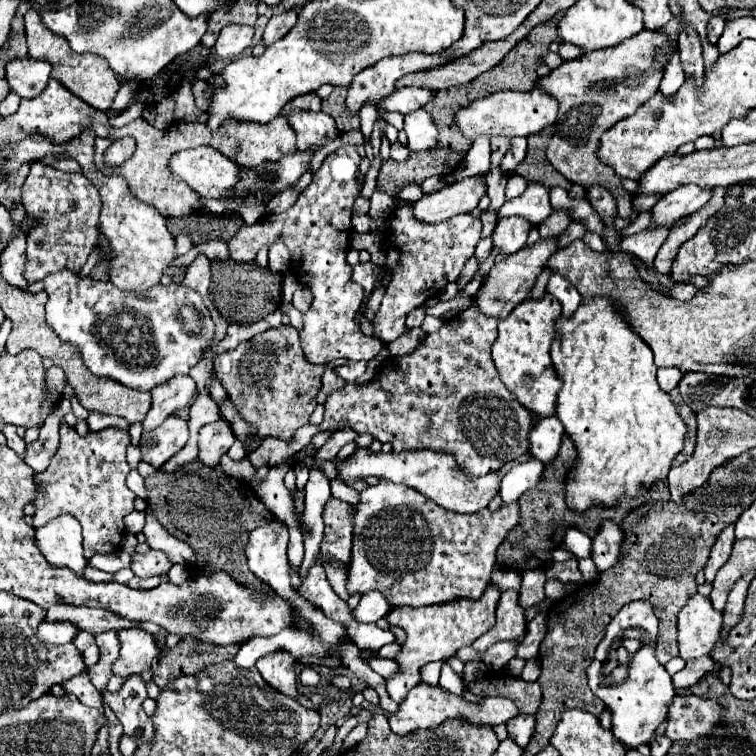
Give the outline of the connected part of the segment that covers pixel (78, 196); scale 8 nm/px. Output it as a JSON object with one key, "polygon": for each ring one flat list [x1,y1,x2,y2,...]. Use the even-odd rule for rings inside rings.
{"polygon":[[34,162,22,188,22,204,26,214,38,222,28,230,28,282,36,282,48,272,62,268,80,270,92,246,97,245,102,202,96,186,82,174,66,174,48,164]]}

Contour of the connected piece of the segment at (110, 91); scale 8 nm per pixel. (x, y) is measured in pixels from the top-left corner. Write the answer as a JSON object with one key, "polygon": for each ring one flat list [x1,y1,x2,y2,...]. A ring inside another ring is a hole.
{"polygon":[[28,10,26,16,26,38,28,38,28,56,34,60,46,60,52,64,52,78,62,82,72,94,86,100,90,106,98,110,108,110,120,90,120,82,116,80,116,74,108,66,108,62,96,54,78,54,72,52,64,36,56,36,50,32,42,22,40,16,34,10]]}

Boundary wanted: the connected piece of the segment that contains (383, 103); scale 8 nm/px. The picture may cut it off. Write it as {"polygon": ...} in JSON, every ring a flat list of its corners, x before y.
{"polygon":[[398,88,390,96,380,100,378,108,386,110,386,112,408,114,412,110,422,108,432,98,432,94,434,92,428,90,428,88]]}

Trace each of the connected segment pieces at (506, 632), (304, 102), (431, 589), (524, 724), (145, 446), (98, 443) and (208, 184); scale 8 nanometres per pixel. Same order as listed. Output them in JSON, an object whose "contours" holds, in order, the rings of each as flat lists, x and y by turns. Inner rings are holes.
{"contours":[[[508,590,502,592,498,608,496,608,496,624,488,634,480,636,472,648,476,652,486,652,494,642,502,640,518,640,526,632,526,616,524,608,518,604,518,592]],[[308,92,302,96,292,98,284,108,282,108,282,116,286,116,286,112,290,112,290,108,308,108,308,110,320,110,322,108,322,98,316,92]],[[380,480,376,486,368,486,360,492,360,504,354,518,354,546,348,572,348,592,366,594,368,590,380,590,386,594,392,606,428,606,442,604,454,598,480,598,492,576,496,550,508,536,508,532,520,520,520,504,502,504,498,510,482,508,474,514,448,512,428,500,424,494,388,480]],[[518,714,516,718,508,720,508,734,510,738,520,744,520,748,526,748,526,744,532,740,534,736,534,724,536,724,536,718,530,716,530,714]],[[168,416,158,428,142,432,140,438,142,460,152,464,154,468,160,468,178,450,186,446,188,438,190,438,188,422,182,420,180,416]],[[62,420,60,422,60,444,58,444,56,454,52,456,52,460,44,472,34,474,34,484,36,484,36,498,34,498,36,512,32,516,34,528,42,528,48,520,52,520,56,516,70,514,82,526,82,538,84,538,82,544,84,544,86,560,92,558,96,552,100,552,100,554,116,552,124,538,122,518,134,510,134,498,136,498,136,494,126,486,126,476,130,472,130,466,126,462,128,442,130,442,128,430,104,428,100,432,88,432,86,436,78,436,78,432]],[[198,146,192,150,180,150,180,152,172,154,168,168,170,168,172,178,186,182,202,198,220,198,230,188,234,188,238,182,238,164,228,160,226,156,222,156,212,146]]]}

